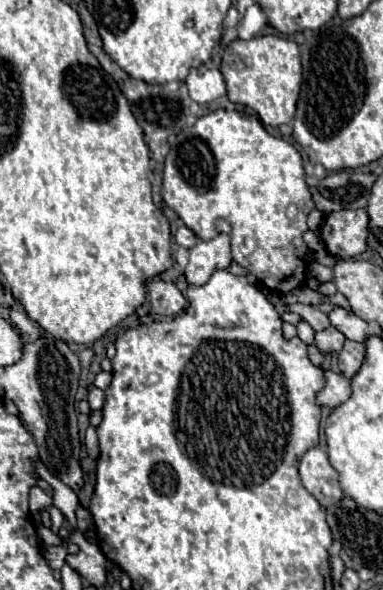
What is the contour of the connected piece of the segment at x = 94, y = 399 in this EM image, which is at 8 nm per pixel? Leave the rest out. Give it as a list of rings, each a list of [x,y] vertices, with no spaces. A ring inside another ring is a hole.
[[[93,386],[89,391],[87,400],[92,411],[101,410],[105,402],[104,391]]]

